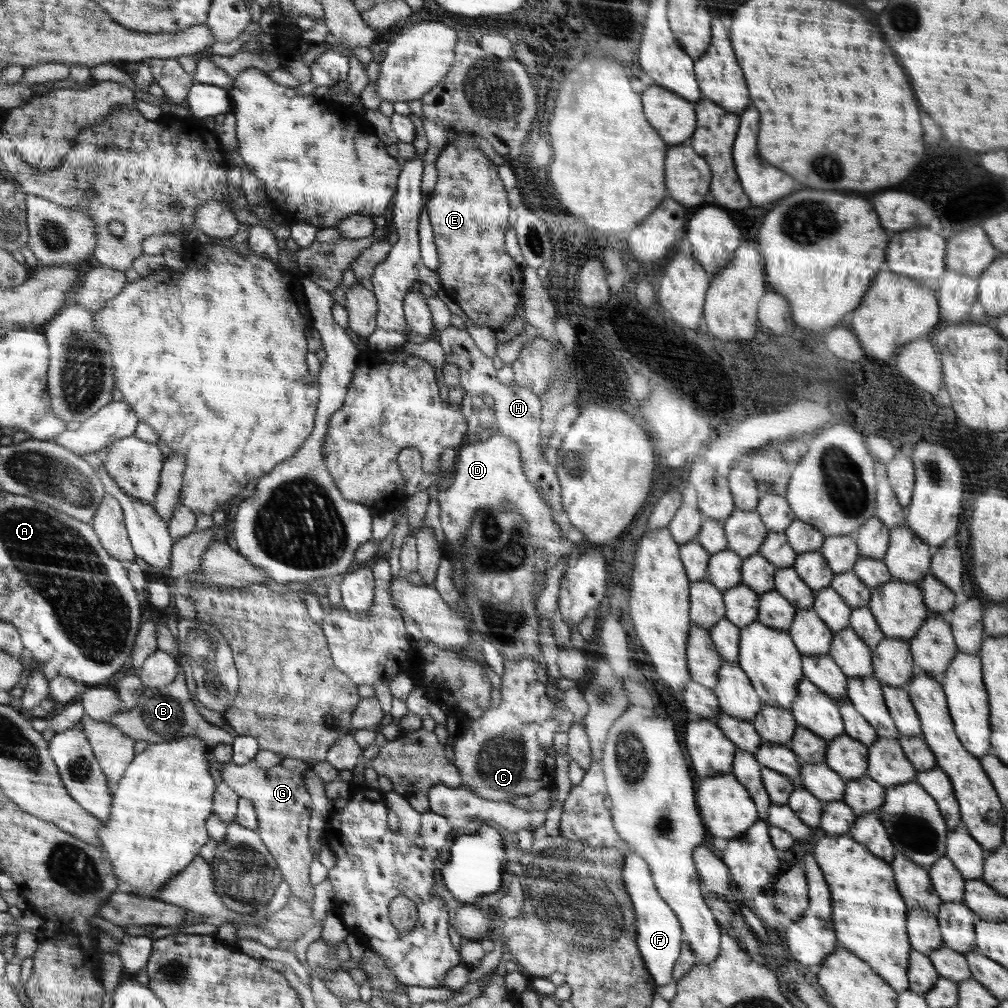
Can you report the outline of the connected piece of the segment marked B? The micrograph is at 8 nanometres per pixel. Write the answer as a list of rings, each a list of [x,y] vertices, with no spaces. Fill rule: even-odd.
[[[181,671],[176,679],[163,688],[148,689],[138,699],[138,702],[131,705],[126,712],[118,713],[106,721],[108,726],[126,734],[135,741],[146,740],[148,743],[170,742],[186,735],[199,736],[211,749],[221,742],[232,744],[235,739],[226,730],[208,723],[198,714],[194,703],[191,700],[186,680]]]

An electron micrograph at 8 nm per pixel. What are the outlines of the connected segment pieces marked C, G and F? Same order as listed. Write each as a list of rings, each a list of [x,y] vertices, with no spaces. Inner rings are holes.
[[[524,656],[520,662],[505,661],[501,679],[500,703],[490,702],[481,718],[470,720],[467,726],[462,725],[452,748],[454,756],[451,763],[460,771],[461,784],[468,786],[476,796],[490,802],[512,802],[518,796],[550,789],[554,785],[557,754],[552,748],[552,740],[555,734],[566,733],[575,721],[569,708],[557,705],[556,701],[547,696],[547,673],[535,658]]]
[[[230,760],[222,763],[224,769],[215,773],[217,779],[224,782],[241,799],[252,802],[258,821],[256,831],[274,857],[283,881],[289,884],[291,894],[312,907],[315,894],[308,875],[310,862],[314,860],[308,843],[312,800],[300,772],[287,770],[281,764],[260,768],[255,760],[242,765]]]
[[[632,850],[625,854],[624,857],[625,861],[621,870],[621,877],[635,910],[638,950],[655,983],[659,986],[664,986],[673,981],[672,971],[678,956],[680,956],[680,938],[682,938],[683,930],[676,913],[671,909],[671,906],[668,906],[662,900],[662,897],[656,890],[652,880],[652,873],[646,862],[632,852]]]

